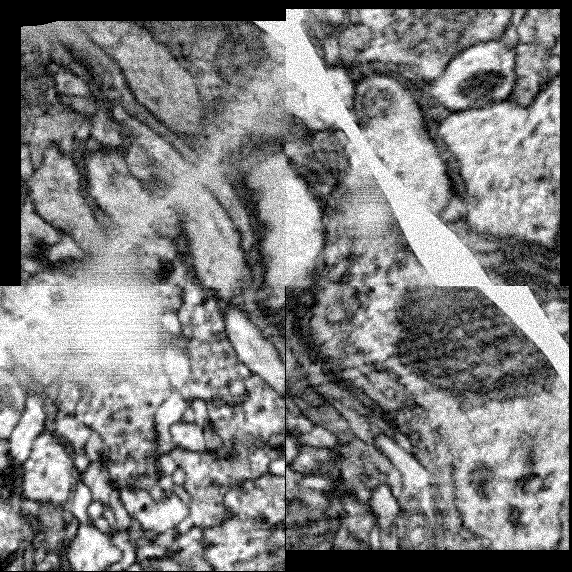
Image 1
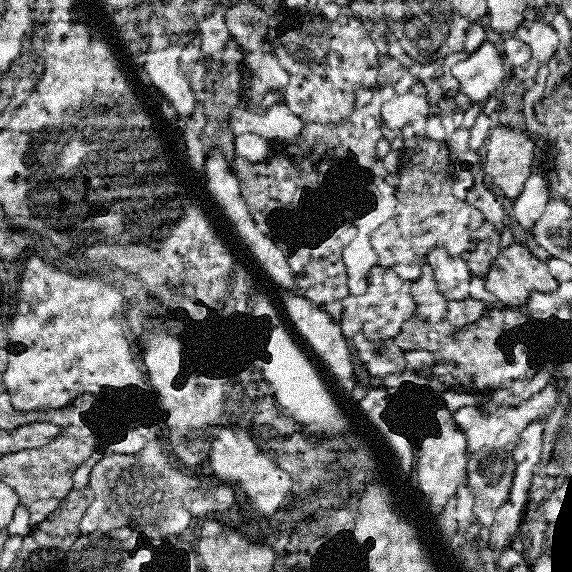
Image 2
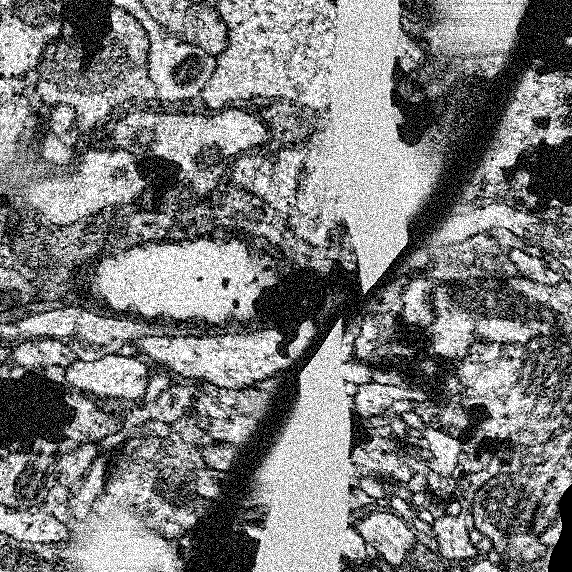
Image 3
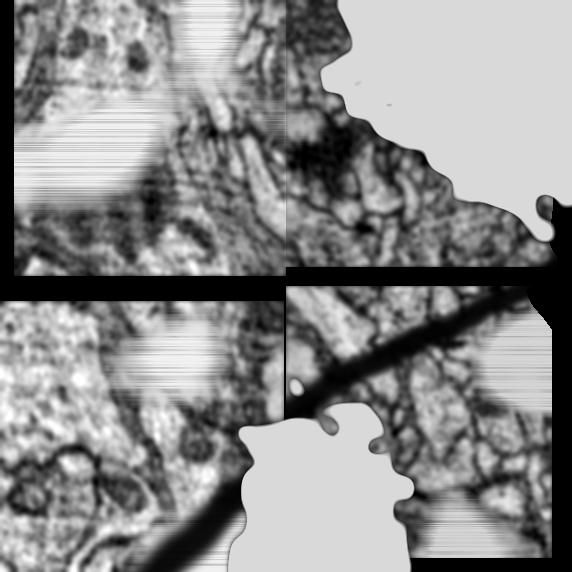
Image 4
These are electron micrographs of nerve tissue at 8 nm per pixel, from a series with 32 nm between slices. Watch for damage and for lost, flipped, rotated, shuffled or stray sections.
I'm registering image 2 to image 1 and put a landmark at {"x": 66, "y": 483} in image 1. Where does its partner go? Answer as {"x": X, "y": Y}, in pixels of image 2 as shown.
{"x": 491, "y": 150}

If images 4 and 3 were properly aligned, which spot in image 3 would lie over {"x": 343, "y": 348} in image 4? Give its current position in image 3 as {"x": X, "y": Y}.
{"x": 211, "y": 348}

